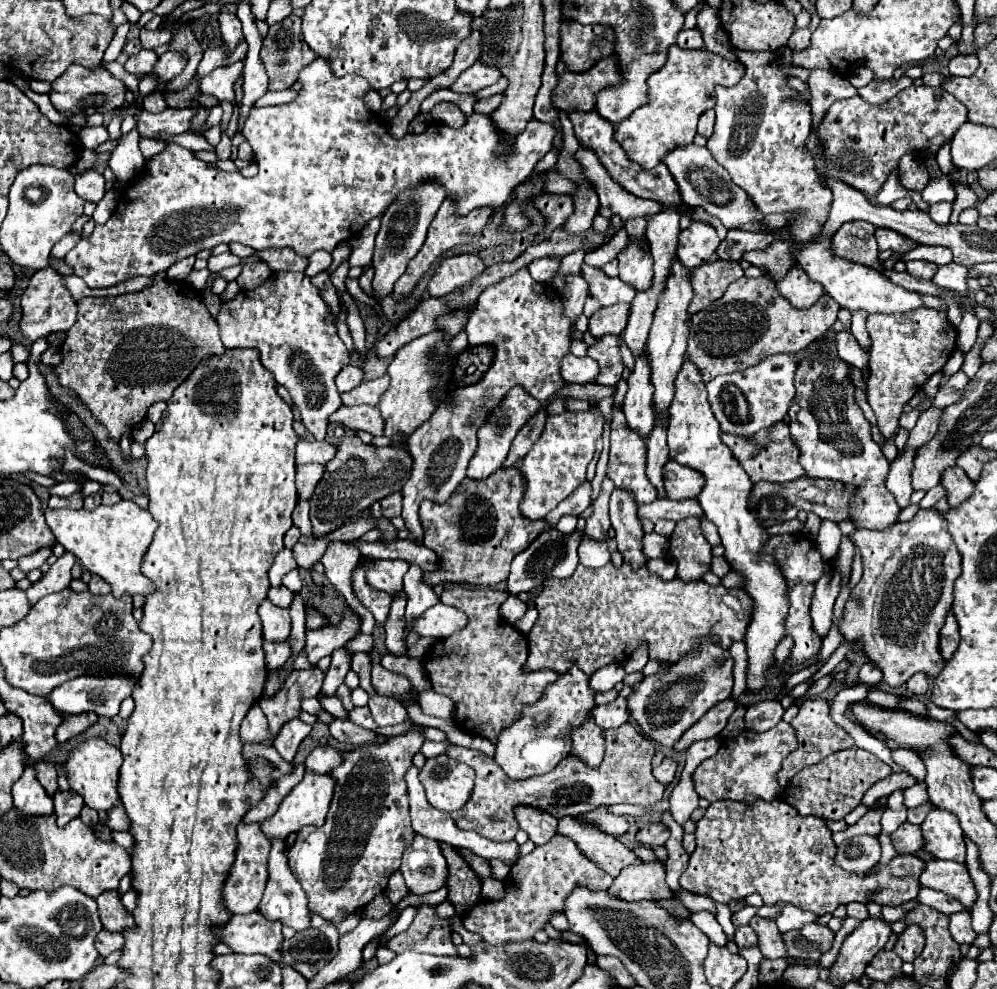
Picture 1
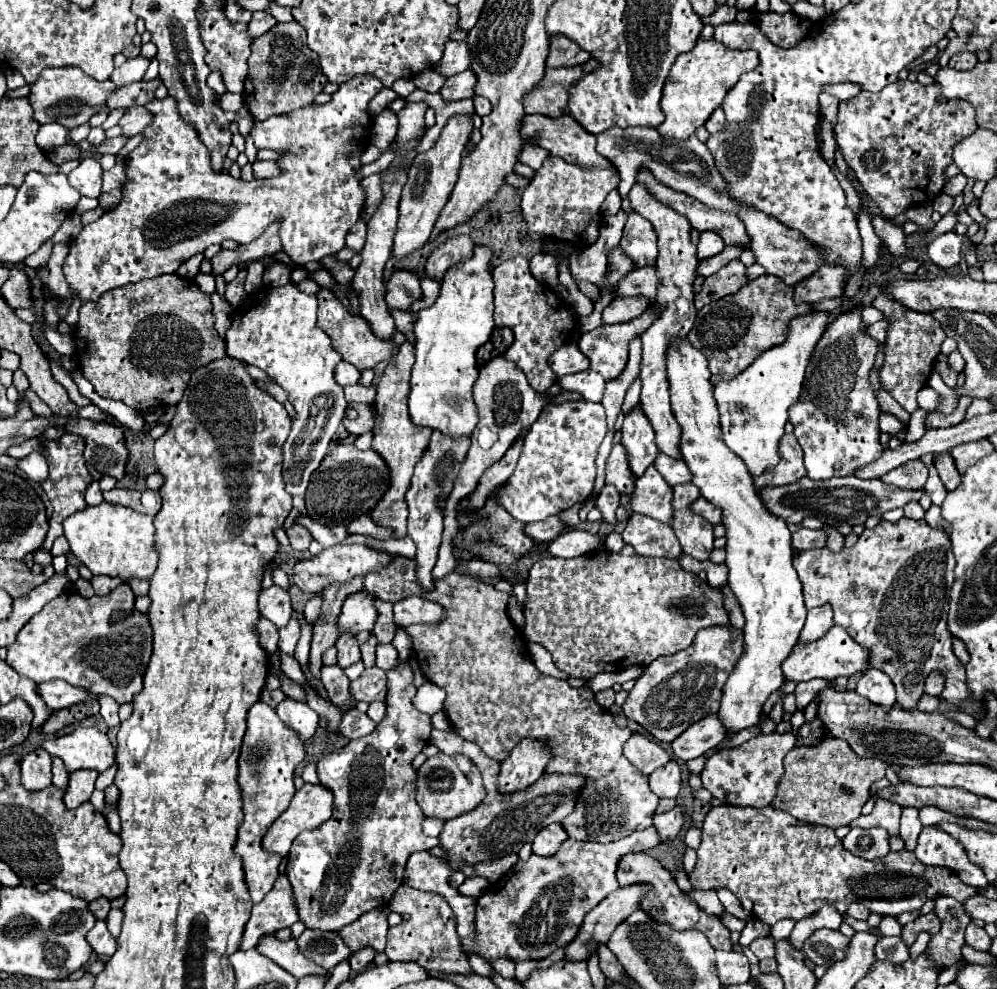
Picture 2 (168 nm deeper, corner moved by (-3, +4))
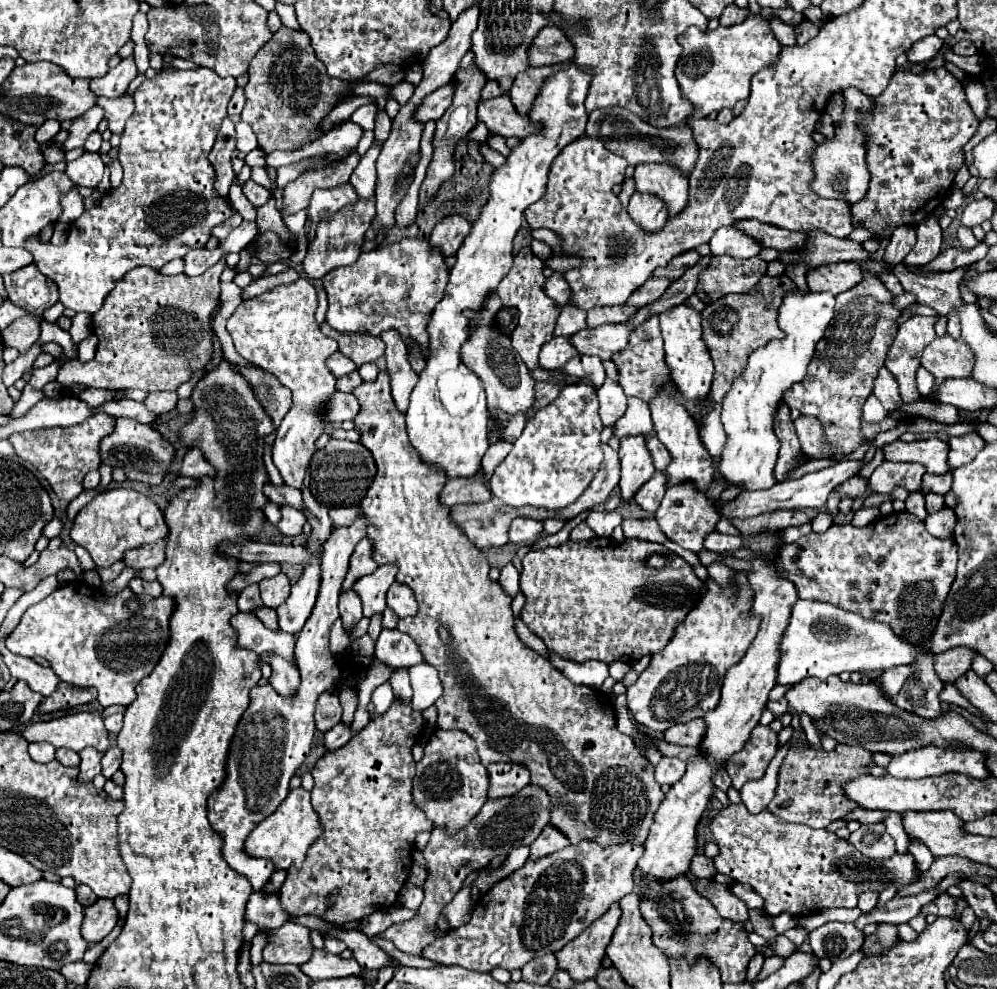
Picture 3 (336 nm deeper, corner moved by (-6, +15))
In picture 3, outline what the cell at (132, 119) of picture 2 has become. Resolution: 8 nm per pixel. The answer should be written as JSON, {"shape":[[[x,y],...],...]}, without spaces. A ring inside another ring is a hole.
{"shape":[[[96,97],[96,105],[104,109],[104,117],[108,119],[108,129],[118,135],[124,131],[126,119],[134,113],[132,97],[118,97],[118,99]]]}

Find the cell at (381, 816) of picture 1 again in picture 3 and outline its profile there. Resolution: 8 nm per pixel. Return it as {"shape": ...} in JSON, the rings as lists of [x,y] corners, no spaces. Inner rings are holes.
{"shape":[[[394,701],[388,713],[370,721],[344,747],[318,759],[312,775],[312,807],[322,821],[322,835],[306,851],[302,869],[290,869],[286,875],[286,881],[278,893],[286,913],[316,915],[328,923],[344,925],[396,903],[402,885],[408,881],[414,837],[420,831],[432,831],[432,823],[412,801],[412,779],[416,763],[410,749],[420,739],[422,729],[422,713],[414,711],[410,705],[400,705]]]}

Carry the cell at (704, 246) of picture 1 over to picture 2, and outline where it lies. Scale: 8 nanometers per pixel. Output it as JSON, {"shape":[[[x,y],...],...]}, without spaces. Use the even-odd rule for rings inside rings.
{"shape":[[[701,232],[699,234],[699,244],[697,244],[697,258],[705,260],[709,256],[715,256],[717,252],[723,250],[723,240],[715,232]]]}

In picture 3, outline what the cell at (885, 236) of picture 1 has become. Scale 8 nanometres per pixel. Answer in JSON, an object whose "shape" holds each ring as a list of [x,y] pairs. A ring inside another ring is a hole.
{"shape":[[[936,67],[918,75],[912,71],[896,71],[884,93],[876,97],[874,117],[866,117],[862,127],[868,135],[866,161],[872,179],[866,197],[851,205],[853,224],[855,228],[872,231],[880,239],[890,239],[896,227],[917,225],[938,207],[938,203],[942,203],[958,169],[964,165],[962,147],[976,133],[978,119],[966,103],[962,83],[946,67]]]}

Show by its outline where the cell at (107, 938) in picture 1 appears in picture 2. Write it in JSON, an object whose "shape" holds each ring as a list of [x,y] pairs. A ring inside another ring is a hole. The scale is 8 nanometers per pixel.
{"shape":[[[97,920],[95,926],[89,930],[87,942],[93,946],[93,952],[99,956],[113,956],[117,950],[117,940],[111,936],[103,920]]]}

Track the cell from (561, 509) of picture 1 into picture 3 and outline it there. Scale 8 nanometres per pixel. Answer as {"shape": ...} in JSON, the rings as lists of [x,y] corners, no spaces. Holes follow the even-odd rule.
{"shape":[[[516,517],[508,529],[508,537],[512,543],[530,543],[534,541],[538,535],[542,535],[542,523],[538,523],[536,519],[524,519],[524,517]]]}

